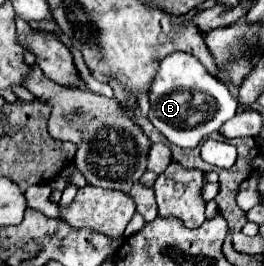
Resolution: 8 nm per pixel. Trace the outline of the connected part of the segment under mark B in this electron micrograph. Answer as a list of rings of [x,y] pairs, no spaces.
[[[186,52],[168,54],[150,84],[150,112],[148,120],[176,146],[180,148],[196,148],[200,140],[208,134],[216,132],[226,120],[236,114],[238,102],[230,96],[228,88],[206,74],[206,68]]]

